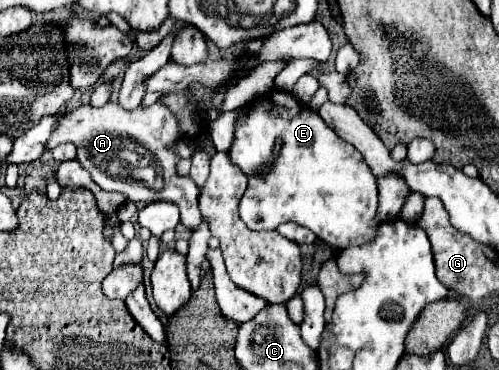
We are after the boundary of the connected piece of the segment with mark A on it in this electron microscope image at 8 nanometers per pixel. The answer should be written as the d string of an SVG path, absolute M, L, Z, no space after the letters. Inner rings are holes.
M109 101L105 103L103 107L95 109L91 105L81 105L81 107L75 107L73 111L69 111L69 117L65 117L65 121L61 121L61 125L57 125L57 129L53 129L53 133L49 135L49 141L45 143L45 149L53 149L55 145L59 143L73 143L77 147L77 159L81 163L83 169L87 169L93 177L93 181L105 189L105 191L117 191L117 193L123 193L127 195L129 201L173 201L179 205L181 209L181 223L187 231L193 231L197 229L197 225L201 223L201 213L197 209L197 197L199 197L199 187L195 185L195 181L187 175L187 177L181 177L177 173L177 163L179 163L179 155L173 151L173 147L177 145L179 141L179 125L177 125L177 117L169 111L169 107L165 103L153 103L151 107L137 107L133 111L127 111L123 109L117 101ZM131 145L141 145L145 147L147 151L151 151L153 159L155 159L155 165L157 165L157 175L155 177L141 177L139 173L133 173L131 171L131 165L129 169L125 169L127 165L127 151L133 151Z

